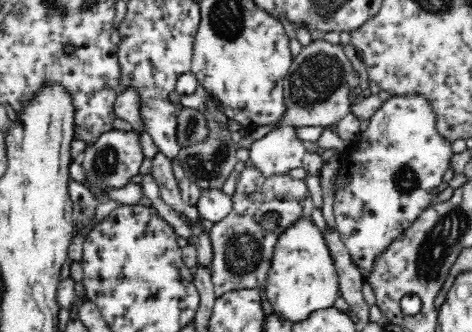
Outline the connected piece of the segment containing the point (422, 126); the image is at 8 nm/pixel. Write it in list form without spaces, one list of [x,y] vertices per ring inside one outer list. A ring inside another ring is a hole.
[[[412,92],[412,95],[391,95],[390,99],[386,99],[380,109],[372,115],[369,119],[369,125],[367,130],[360,132],[358,137],[354,139],[354,143],[348,143],[348,149],[346,151],[339,151],[341,166],[337,171],[335,183],[334,183],[334,204],[333,213],[336,222],[335,229],[340,234],[342,242],[351,255],[352,261],[358,266],[360,273],[365,279],[365,283],[369,283],[369,278],[375,271],[376,261],[384,255],[384,253],[390,250],[392,244],[396,242],[396,239],[400,239],[400,235],[404,233],[411,225],[419,218],[419,215],[426,211],[428,207],[432,207],[435,204],[434,193],[438,193],[438,185],[444,183],[444,175],[446,171],[450,169],[450,161],[452,161],[452,140],[444,138],[440,133],[438,123],[438,116],[435,108],[432,106],[430,100],[427,99],[420,92]]]

